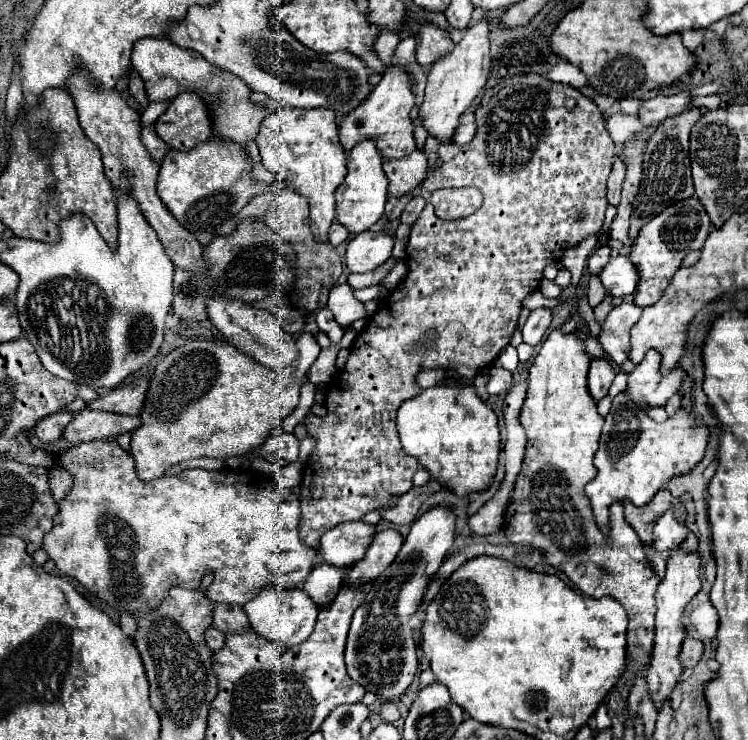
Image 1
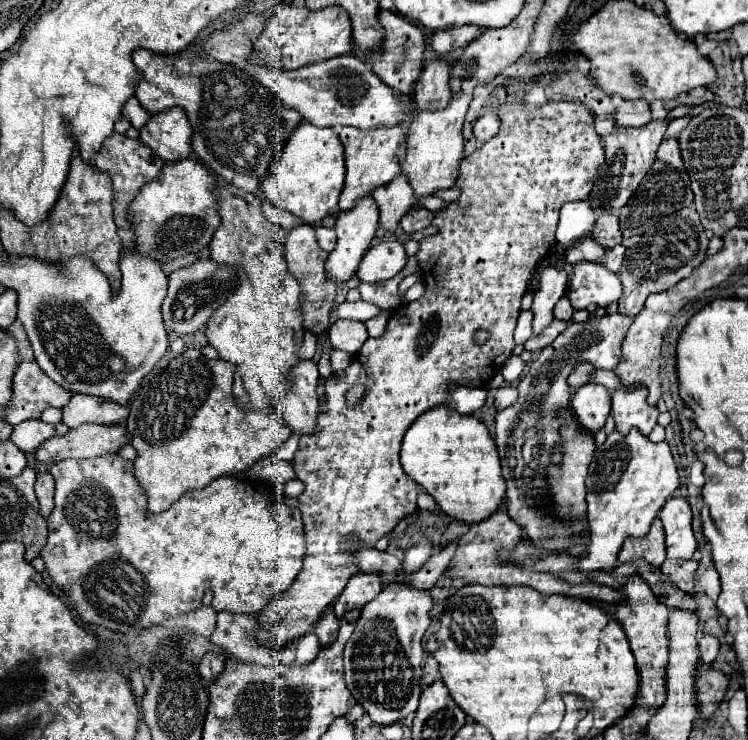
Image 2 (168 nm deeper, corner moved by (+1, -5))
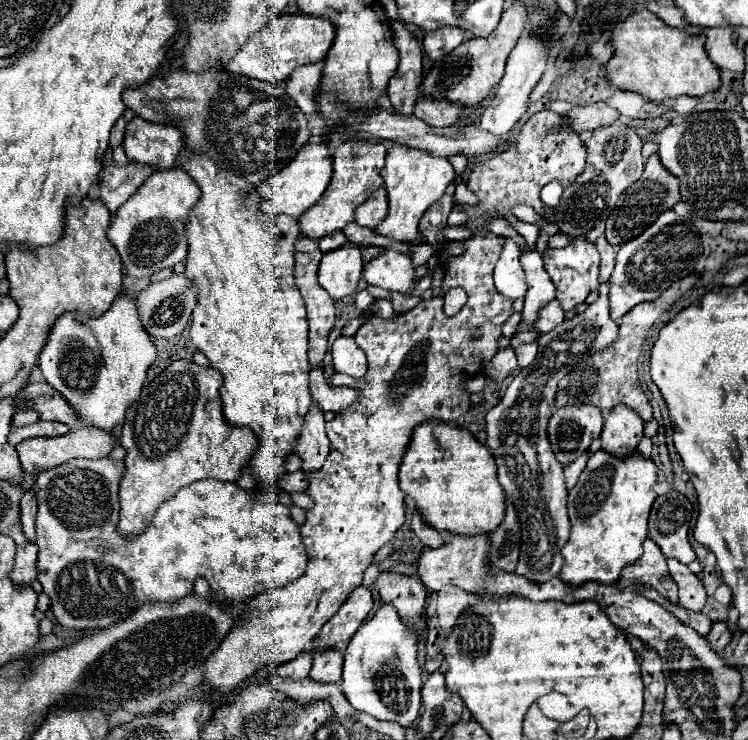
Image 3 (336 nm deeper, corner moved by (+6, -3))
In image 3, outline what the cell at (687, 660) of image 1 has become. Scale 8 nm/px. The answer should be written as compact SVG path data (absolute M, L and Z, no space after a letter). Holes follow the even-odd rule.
M718 621L718 623L714 623L712 625L712 629L710 629L710 633L706 635L706 641L708 641L708 645L716 651L716 653L720 653L728 643L730 643L730 639L728 639L728 627L726 627L726 623L722 623L722 621Z

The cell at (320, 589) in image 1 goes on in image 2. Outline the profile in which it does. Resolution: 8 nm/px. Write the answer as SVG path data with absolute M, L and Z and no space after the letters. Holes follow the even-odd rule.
M329 609L329 611L319 619L319 623L315 625L315 635L319 637L321 647L329 647L329 643L333 643L333 639L337 639L337 631L339 631L339 621L337 621L337 617L333 615L333 611Z

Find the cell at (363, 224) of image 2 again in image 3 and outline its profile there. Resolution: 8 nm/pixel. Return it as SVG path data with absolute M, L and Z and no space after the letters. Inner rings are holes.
M348 241L342 247L322 255L318 269L318 283L330 293L332 299L342 299L356 293L362 275L362 251L356 243Z

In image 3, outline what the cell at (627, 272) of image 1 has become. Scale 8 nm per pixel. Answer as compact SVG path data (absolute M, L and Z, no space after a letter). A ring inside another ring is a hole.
M576 237L564 249L552 249L550 255L544 257L544 265L556 285L556 299L564 311L584 303L586 297L592 291L598 291L598 287L600 287L600 279L598 279L600 277L600 255L598 255L596 247L582 237Z

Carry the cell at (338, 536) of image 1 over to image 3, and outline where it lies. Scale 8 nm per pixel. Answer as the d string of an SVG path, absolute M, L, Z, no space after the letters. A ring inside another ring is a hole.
M380 571L374 581L374 589L382 597L382 601L392 603L414 629L424 629L424 621L420 619L420 615L426 603L426 587L418 575Z

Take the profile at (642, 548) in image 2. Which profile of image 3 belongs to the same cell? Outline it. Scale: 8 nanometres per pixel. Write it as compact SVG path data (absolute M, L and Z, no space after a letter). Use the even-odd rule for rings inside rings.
M650 537L644 539L644 555L636 563L626 565L622 569L622 575L616 581L616 585L620 589L630 585L650 585L666 599L670 599L674 605L678 605L678 587L668 573L666 557Z

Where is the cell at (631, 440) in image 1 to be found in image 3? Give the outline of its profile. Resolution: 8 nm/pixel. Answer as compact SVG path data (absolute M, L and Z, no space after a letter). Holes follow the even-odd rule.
M596 451L590 455L590 461L578 483L568 495L568 513L570 513L570 539L562 549L564 565L560 571L562 581L572 581L572 585L582 585L584 581L596 583L614 583L620 577L620 569L628 563L634 563L642 555L642 541L648 533L648 515L656 499L654 485L658 483L658 467L652 457L644 457L634 451L628 457L612 457L606 451Z

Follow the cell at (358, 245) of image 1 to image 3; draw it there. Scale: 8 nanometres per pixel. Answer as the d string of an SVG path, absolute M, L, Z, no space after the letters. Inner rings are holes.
M386 249L364 265L362 277L370 285L378 285L388 291L408 293L414 287L414 269L408 255Z

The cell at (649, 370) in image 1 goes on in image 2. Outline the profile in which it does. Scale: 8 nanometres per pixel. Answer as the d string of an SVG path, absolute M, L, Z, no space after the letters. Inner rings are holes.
M619 387L613 395L613 409L611 415L615 419L615 429L621 435L627 435L629 429L639 429L643 435L649 435L651 429L657 423L657 407L649 407L645 403L647 389L637 387L631 391L625 391Z

